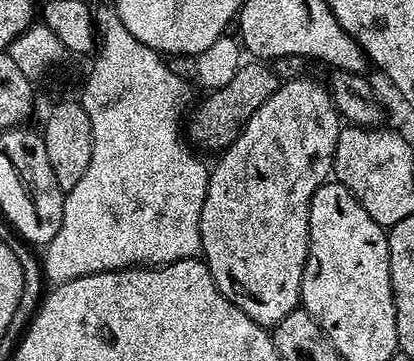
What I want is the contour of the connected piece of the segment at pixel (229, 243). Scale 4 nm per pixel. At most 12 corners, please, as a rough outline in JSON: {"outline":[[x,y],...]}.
{"outline":[[282,81],[212,163],[201,254],[266,328],[301,306],[343,119]]}

